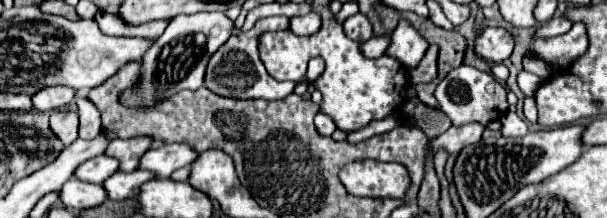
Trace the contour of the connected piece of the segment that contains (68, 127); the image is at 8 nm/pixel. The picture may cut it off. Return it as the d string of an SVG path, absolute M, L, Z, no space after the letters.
M54 111L50 115L50 129L56 133L56 139L60 139L64 145L70 145L78 137L78 115L72 111Z

